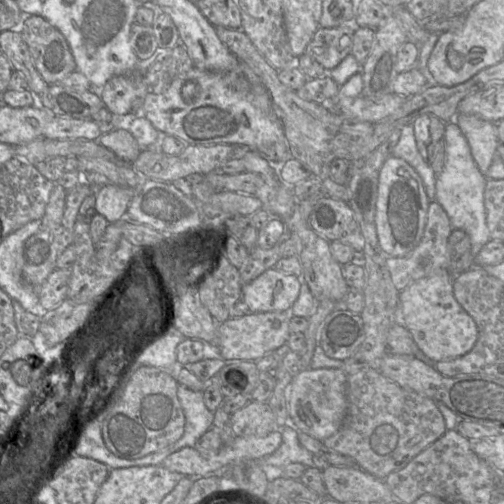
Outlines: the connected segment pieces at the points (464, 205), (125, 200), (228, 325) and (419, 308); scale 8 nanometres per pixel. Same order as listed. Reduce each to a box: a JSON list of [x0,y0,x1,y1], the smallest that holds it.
[[434,121,491,256],[95,185,133,223],[219,311,291,361],[400,270,478,364]]

